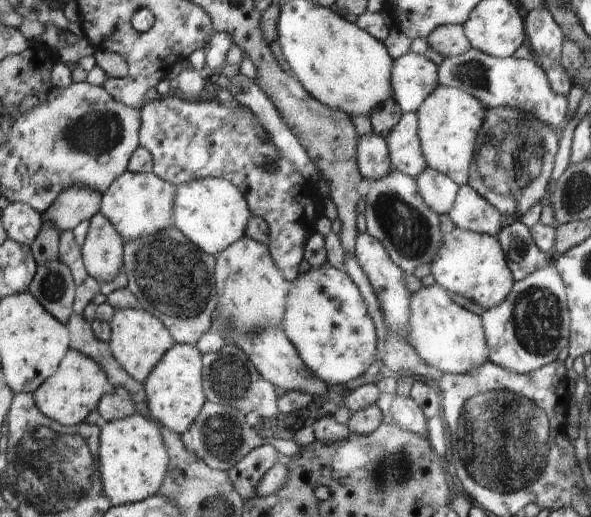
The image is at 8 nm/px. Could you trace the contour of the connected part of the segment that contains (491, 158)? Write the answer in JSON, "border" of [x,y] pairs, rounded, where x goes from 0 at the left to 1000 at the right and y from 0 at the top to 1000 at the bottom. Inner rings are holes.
{"border":[[[844,207],[822,211],[817,261],[812,267],[812,300],[805,323],[797,331],[795,362],[822,383],[849,416],[853,435],[863,420],[880,420],[897,397],[904,397],[924,369],[937,300],[944,292],[941,253],[931,250],[900,217]]]}

